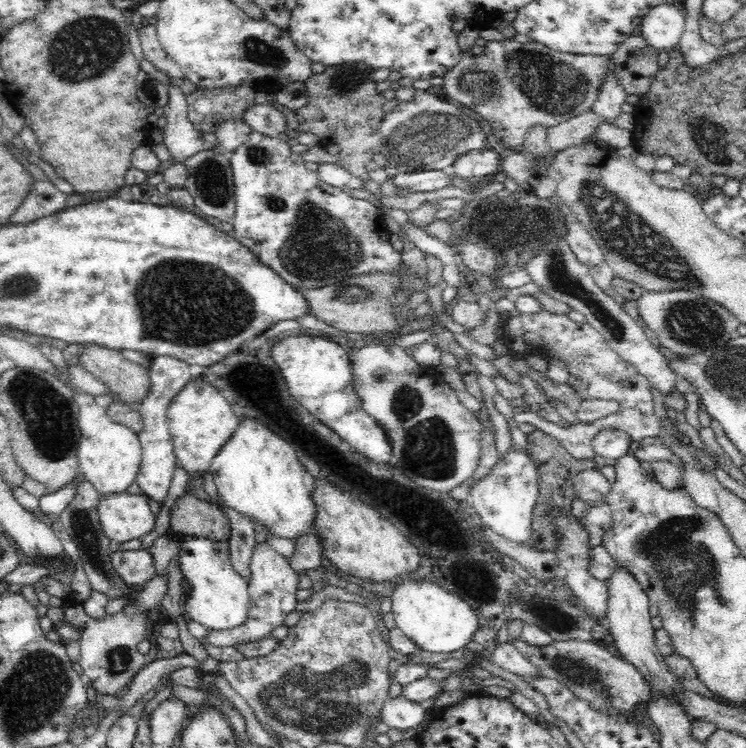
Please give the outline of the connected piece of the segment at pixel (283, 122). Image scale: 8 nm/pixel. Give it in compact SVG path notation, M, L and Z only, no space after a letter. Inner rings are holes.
M256 104L244 112L243 122L246 122L252 131L266 134L274 138L287 139L288 120L284 112L276 110L267 104Z

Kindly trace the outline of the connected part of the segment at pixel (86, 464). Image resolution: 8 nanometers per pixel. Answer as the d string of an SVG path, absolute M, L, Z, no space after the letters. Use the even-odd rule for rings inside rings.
M73 392L73 399L79 406L79 427L81 428L78 445L79 472L89 480L100 494L120 494L124 492L138 474L143 448L139 436L127 426L109 418L107 410L99 407L94 397L88 393Z

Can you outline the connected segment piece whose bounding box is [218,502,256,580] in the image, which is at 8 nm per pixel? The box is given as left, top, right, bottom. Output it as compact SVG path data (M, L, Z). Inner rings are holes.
M218 502L218 505L220 511L225 514L231 526L231 533L228 540L230 545L230 562L234 570L244 579L248 580L250 576L252 576L250 563L253 548L255 546L255 525L247 520L247 518L243 518L242 514L236 512L236 510L227 507L221 502Z

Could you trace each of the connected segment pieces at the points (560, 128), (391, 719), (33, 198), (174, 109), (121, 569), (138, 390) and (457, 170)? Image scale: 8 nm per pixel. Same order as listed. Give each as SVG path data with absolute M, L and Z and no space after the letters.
M584 112L570 118L567 122L550 127L547 135L547 145L552 154L569 147L580 145L587 137L593 135L595 128L603 119L594 112Z
M401 695L391 698L383 704L380 722L386 723L392 730L406 732L425 720L426 706L410 702Z
M34 180L28 194L10 216L9 223L25 225L39 218L56 214L66 209L66 197L66 193L56 189L51 182Z
M170 78L171 85L168 87L168 103L167 106L160 112L166 117L166 127L164 129L164 146L168 150L168 153L172 155L172 160L174 163L184 163L188 158L194 157L194 154L201 152L203 149L207 148L207 145L203 141L202 134L197 132L192 125L192 122L188 119L187 110L187 99L186 95L182 92L180 87L173 85Z
M148 549L113 552L111 565L126 585L146 585L157 574L154 559Z
M82 344L80 366L94 374L113 392L115 402L141 404L151 389L148 368L126 359L120 350Z
M494 150L473 151L454 160L450 170L461 178L487 178L498 172L501 160Z

